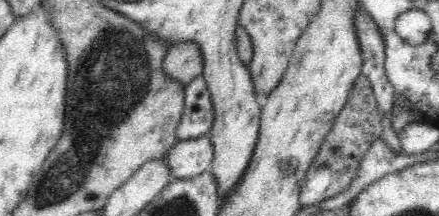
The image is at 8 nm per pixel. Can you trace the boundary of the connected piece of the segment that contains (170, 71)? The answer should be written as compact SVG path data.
M189 41L170 45L163 57L161 70L167 78L186 86L203 71L203 58L199 46Z

